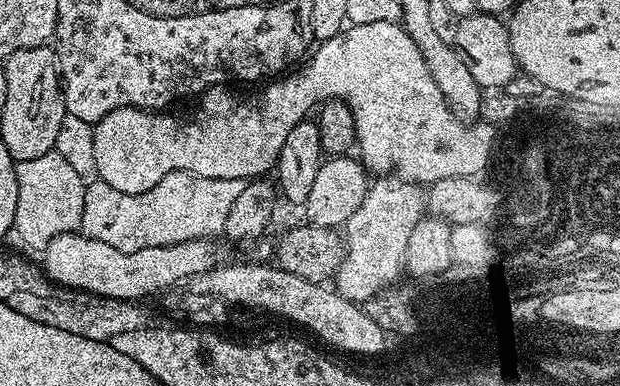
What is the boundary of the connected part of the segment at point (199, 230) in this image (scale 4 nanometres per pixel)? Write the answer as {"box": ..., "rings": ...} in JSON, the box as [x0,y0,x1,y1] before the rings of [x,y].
{"box":[81,170,247,252],"rings":[[[174,170],[156,188],[139,194],[116,192],[112,184],[104,184],[100,180],[90,180],[85,183],[84,210],[81,223],[81,233],[89,238],[104,240],[104,244],[112,244],[112,248],[120,248],[120,252],[136,252],[140,248],[160,248],[180,244],[197,238],[209,239],[213,230],[221,231],[225,225],[225,208],[233,203],[240,192],[244,192],[247,179],[216,180],[189,174],[183,170]]]}

